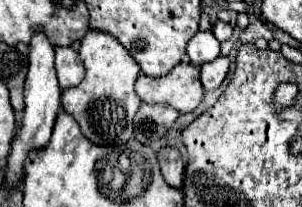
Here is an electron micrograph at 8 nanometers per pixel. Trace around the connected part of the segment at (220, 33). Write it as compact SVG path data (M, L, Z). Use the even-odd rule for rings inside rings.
M217 20L217 22L213 24L213 30L211 30L211 32L215 34L215 38L217 38L219 42L225 42L225 40L229 40L229 38L231 38L231 34L233 34L233 28L231 28L231 24Z

